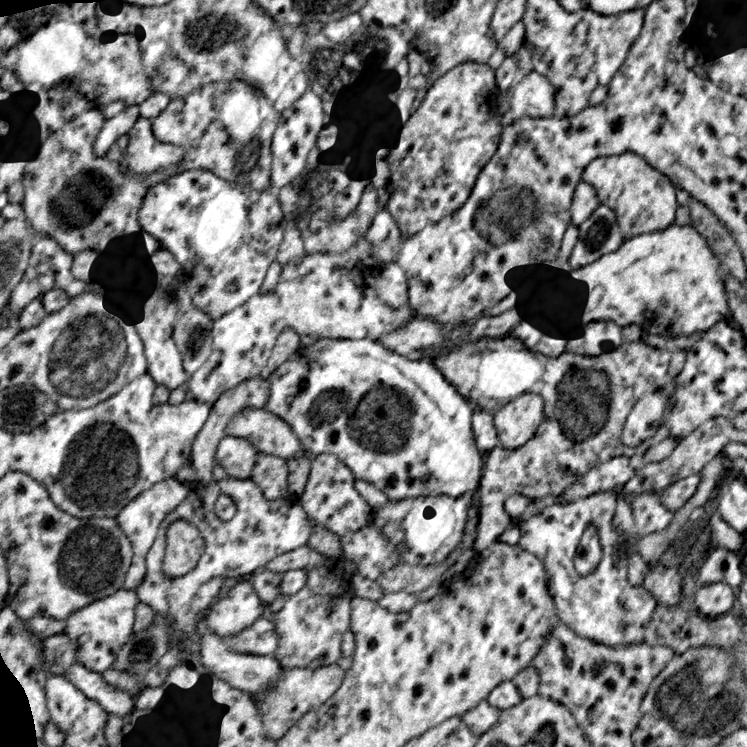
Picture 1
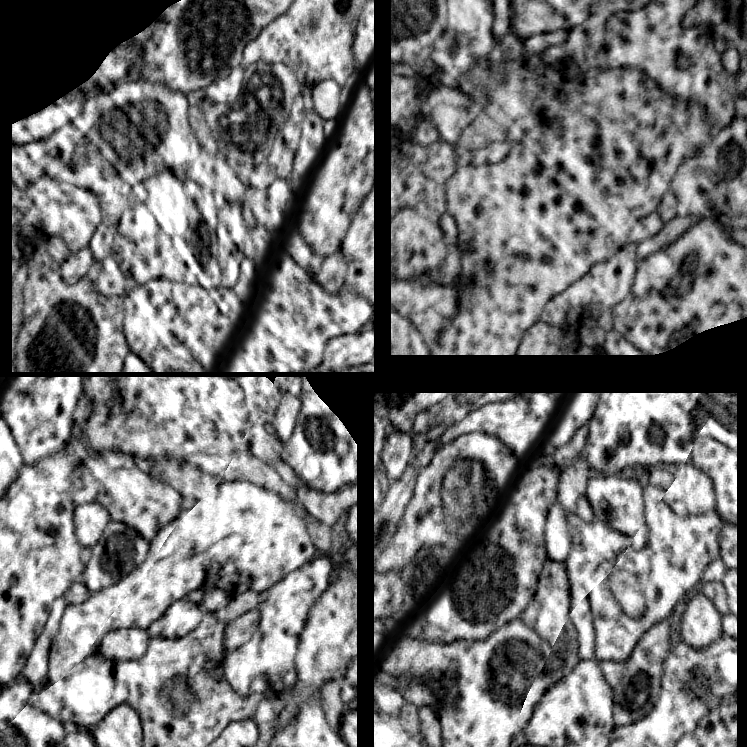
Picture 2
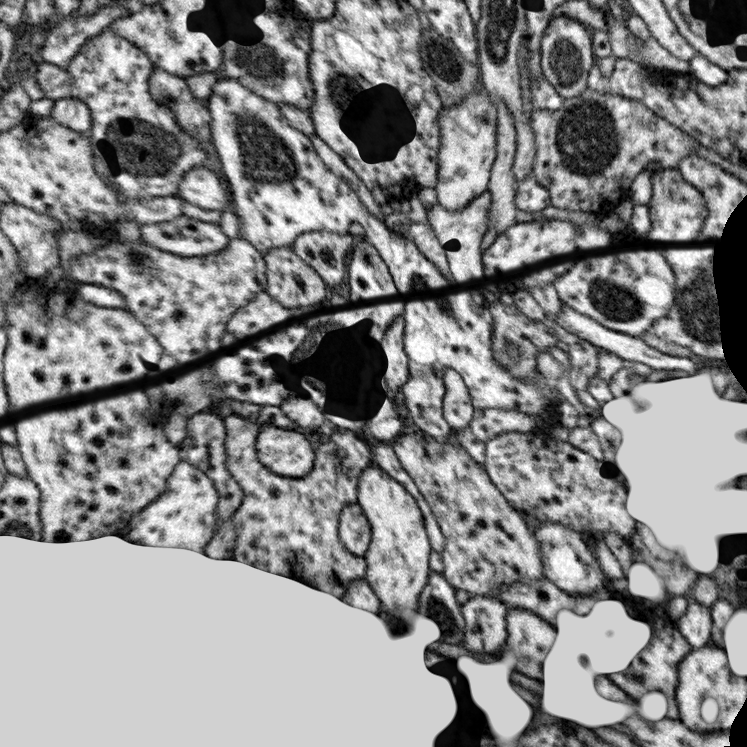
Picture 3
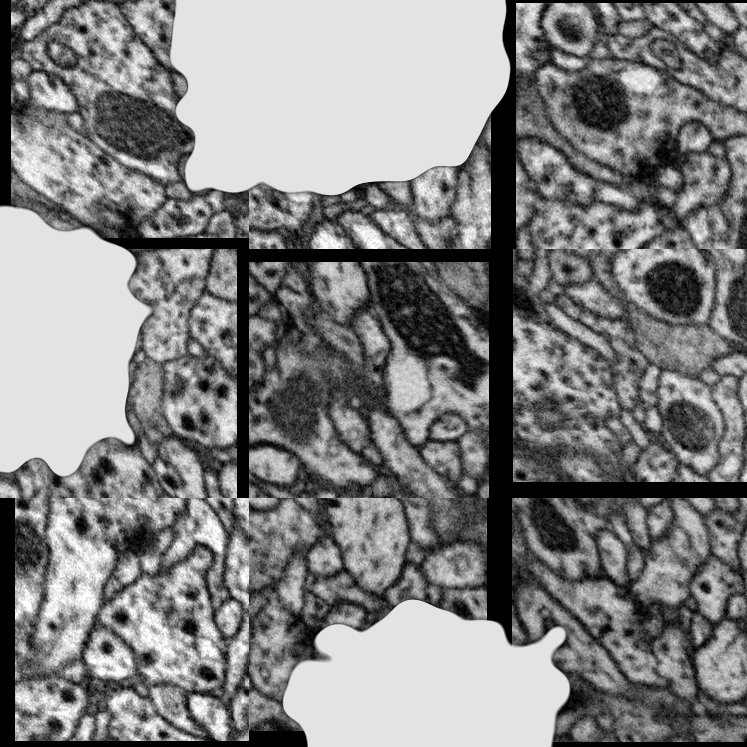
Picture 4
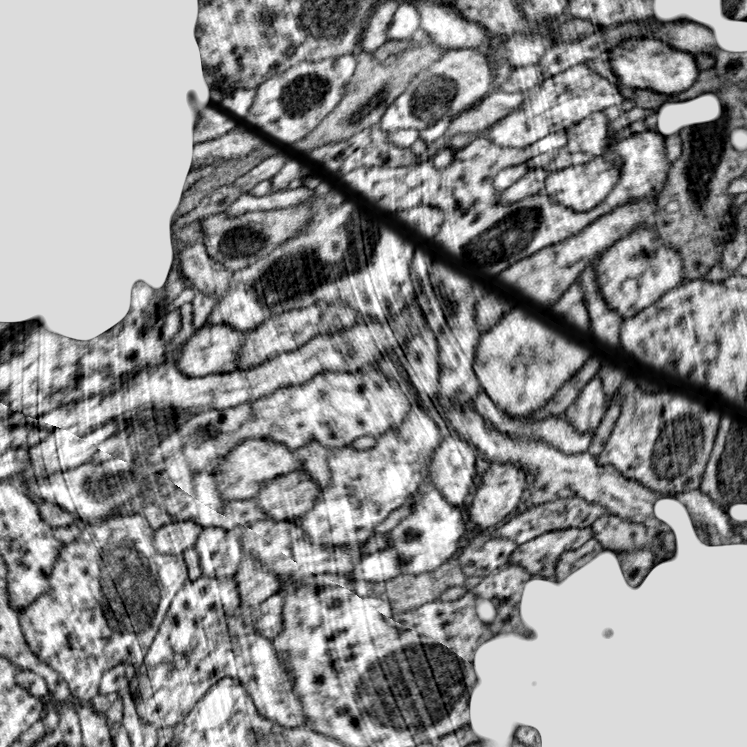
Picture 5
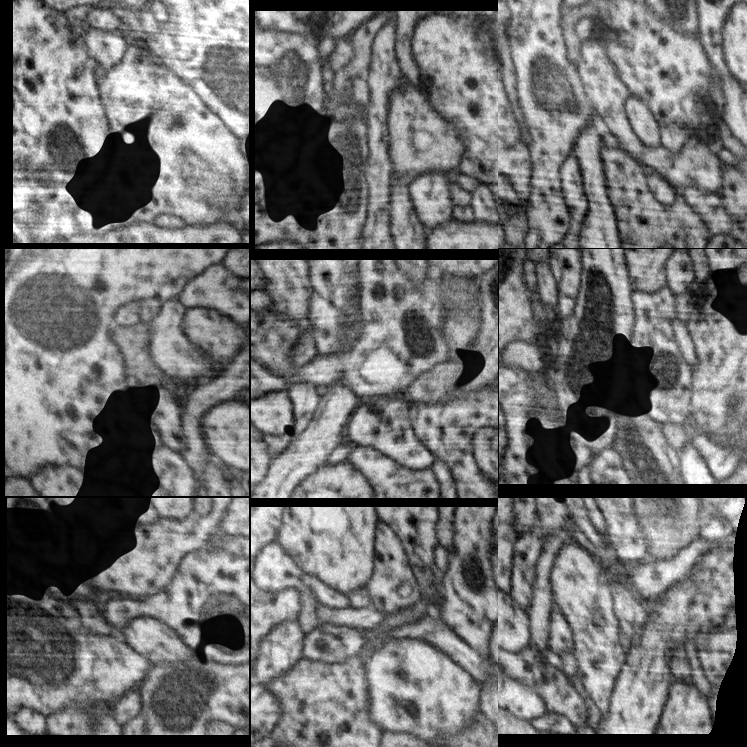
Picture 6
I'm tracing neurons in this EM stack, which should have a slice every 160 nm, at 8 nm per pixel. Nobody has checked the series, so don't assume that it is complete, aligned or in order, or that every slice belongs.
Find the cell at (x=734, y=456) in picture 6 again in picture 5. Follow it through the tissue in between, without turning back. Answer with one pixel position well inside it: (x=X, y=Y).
(x=375, y=37)

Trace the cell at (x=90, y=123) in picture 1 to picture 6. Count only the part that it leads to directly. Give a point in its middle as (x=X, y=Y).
(x=644, y=223)

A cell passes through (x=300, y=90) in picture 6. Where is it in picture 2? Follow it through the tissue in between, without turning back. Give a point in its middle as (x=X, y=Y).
(x=694, y=680)

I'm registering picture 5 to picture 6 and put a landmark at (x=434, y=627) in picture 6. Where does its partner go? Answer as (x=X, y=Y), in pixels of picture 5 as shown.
(x=574, y=267)

